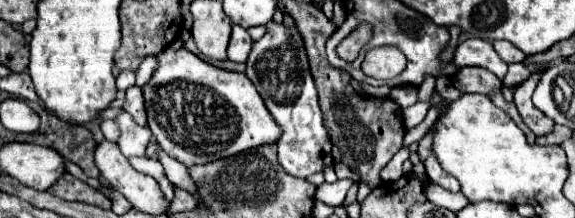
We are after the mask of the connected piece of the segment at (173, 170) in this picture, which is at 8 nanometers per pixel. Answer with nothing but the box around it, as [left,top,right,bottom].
[157,150,197,194]

